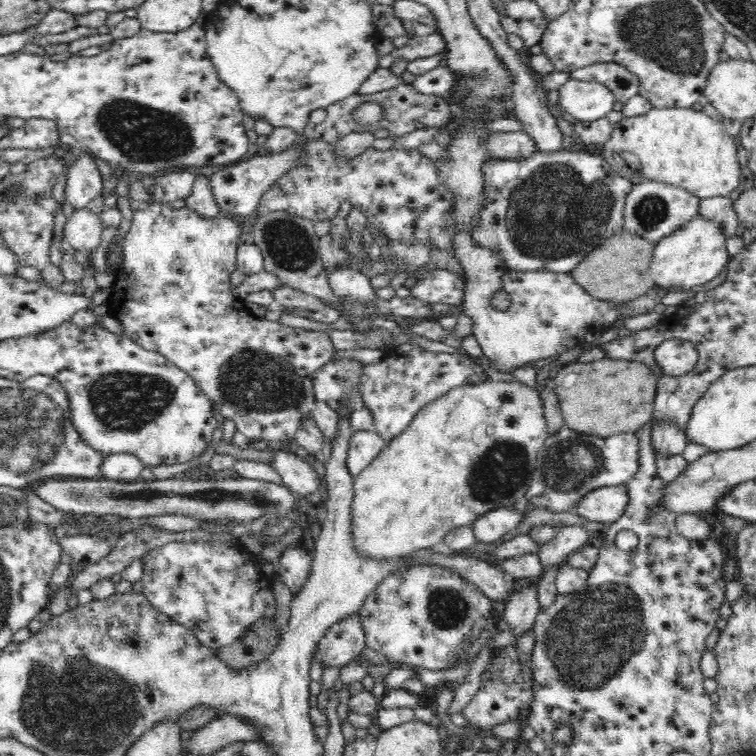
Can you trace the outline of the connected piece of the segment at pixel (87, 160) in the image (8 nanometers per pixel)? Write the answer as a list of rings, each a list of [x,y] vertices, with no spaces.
[[[83,153],[69,167],[64,188],[65,203],[75,211],[87,209],[88,204],[102,194],[102,174],[95,161]]]

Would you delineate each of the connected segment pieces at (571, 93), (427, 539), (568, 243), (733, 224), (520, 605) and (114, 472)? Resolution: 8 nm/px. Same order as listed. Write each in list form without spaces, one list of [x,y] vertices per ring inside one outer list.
[[[571,79],[558,91],[558,104],[566,109],[566,114],[581,122],[608,117],[616,105],[612,90],[600,82]]]
[[[481,381],[480,384],[464,384],[460,388],[452,389],[447,395],[436,399],[426,405],[412,418],[412,422],[394,436],[392,440],[382,448],[382,452],[356,476],[353,484],[353,499],[351,504],[351,531],[354,536],[354,545],[359,550],[360,557],[370,557],[376,561],[386,561],[388,558],[408,557],[414,550],[432,549],[444,536],[462,526],[470,526],[472,522],[486,512],[492,512],[496,508],[512,508],[522,496],[525,496],[532,484],[532,475],[537,461],[538,451],[544,446],[549,437],[546,424],[544,407],[541,398],[536,394],[538,390],[528,388],[523,383],[506,384],[506,382]]]
[[[563,149],[554,153],[538,151],[531,156],[522,157],[520,160],[492,159],[490,163],[483,164],[483,179],[483,195],[486,196],[486,202],[482,204],[482,210],[480,210],[480,214],[476,216],[476,220],[472,220],[471,222],[471,234],[480,245],[487,245],[488,248],[499,249],[499,256],[503,257],[503,261],[506,263],[506,270],[511,270],[512,272],[532,272],[532,270],[550,270],[559,273],[572,272],[576,266],[583,261],[583,258],[588,256],[588,252],[592,252],[602,240],[606,240],[609,236],[617,234],[622,230],[625,222],[625,198],[633,187],[633,182],[628,180],[627,177],[620,176],[602,154],[595,156],[594,154],[580,151],[567,152]]]
[[[728,196],[700,199],[699,215],[707,220],[712,220],[727,238],[734,235],[740,224],[733,202],[734,199]]]
[[[531,584],[526,588],[526,586],[519,590],[517,590],[516,593],[513,593],[513,598],[506,603],[504,612],[504,622],[508,623],[508,626],[510,627],[510,632],[512,633],[513,638],[522,638],[524,636],[524,633],[531,630],[534,627],[536,618],[538,617],[538,614],[540,613],[540,600],[538,600],[538,590],[537,585],[534,587],[531,586]]]
[[[114,453],[105,456],[100,468],[100,477],[114,481],[134,482],[141,480],[140,474],[146,465],[132,453]]]

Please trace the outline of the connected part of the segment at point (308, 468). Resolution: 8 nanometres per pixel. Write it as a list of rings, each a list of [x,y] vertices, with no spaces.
[[[274,448],[274,455],[269,466],[281,476],[283,485],[290,492],[306,496],[320,488],[319,474],[304,453],[288,453]]]

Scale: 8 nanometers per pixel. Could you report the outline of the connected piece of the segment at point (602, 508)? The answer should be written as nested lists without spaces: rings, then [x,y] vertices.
[[[628,485],[602,486],[586,492],[577,501],[575,512],[587,520],[608,526],[624,514],[628,500]]]

